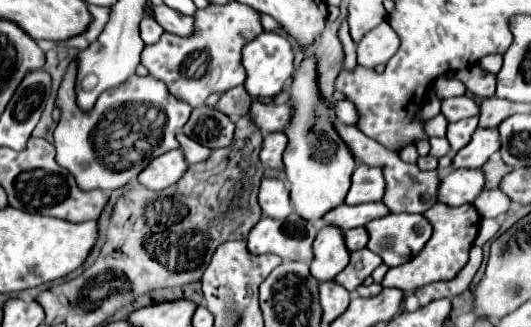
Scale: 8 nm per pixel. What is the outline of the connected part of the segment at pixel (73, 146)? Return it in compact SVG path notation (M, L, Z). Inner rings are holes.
M76 62L68 66L68 76L64 76L58 90L56 104L62 114L54 130L54 146L58 150L56 162L74 174L80 188L118 190L134 180L156 156L180 148L176 132L188 122L192 108L170 94L164 82L152 76L134 76L124 86L106 90L90 112L82 112L74 100L74 78Z

